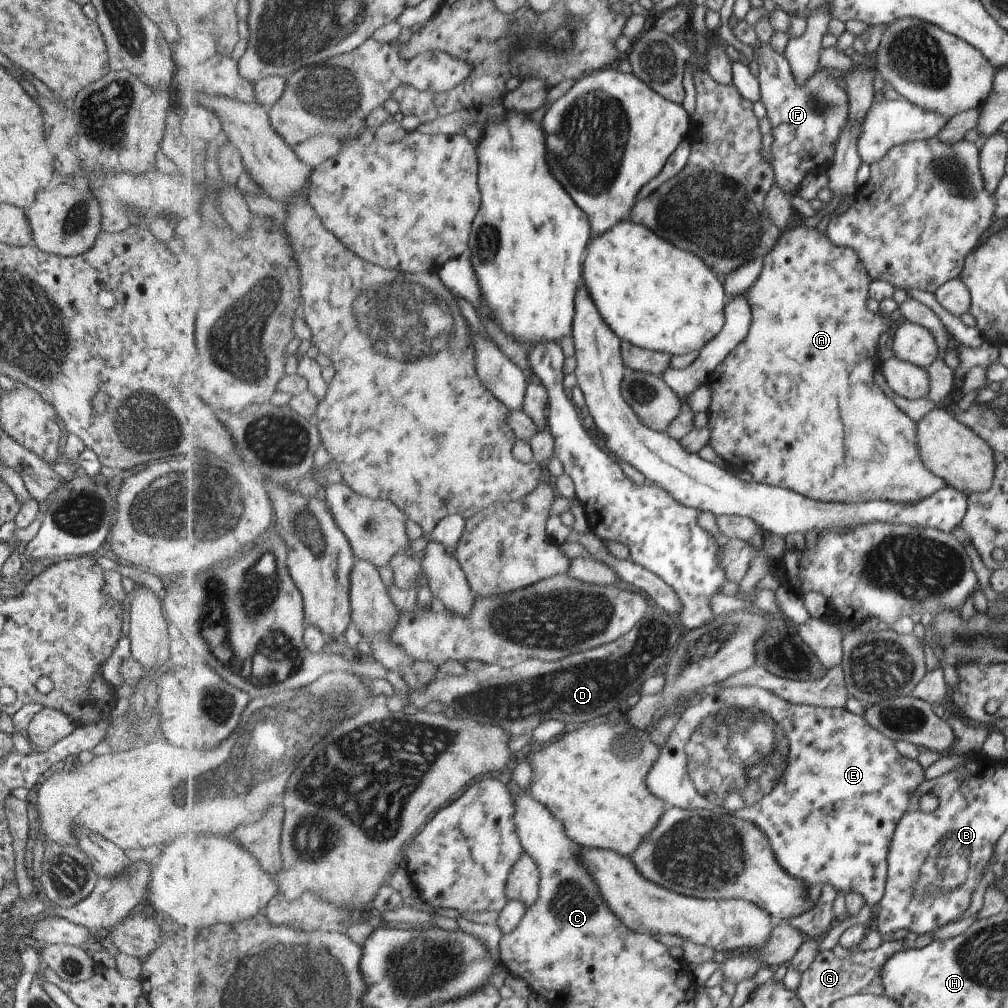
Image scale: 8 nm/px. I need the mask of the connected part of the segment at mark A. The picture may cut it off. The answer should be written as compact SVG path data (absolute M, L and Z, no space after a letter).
M801 224L794 228L784 230L777 241L776 246L767 257L764 258L764 267L756 283L748 290L747 295L752 306L752 325L747 338L727 355L721 366L717 367L707 378L706 387L708 391L712 389L712 400L708 404L709 428L712 432L712 442L715 448L721 446L723 438L729 438L729 442L737 440L739 436L743 438L745 434L755 440L755 428L763 428L769 420L777 418L777 434L773 434L773 440L777 440L777 448L773 450L753 450L753 440L751 448L747 450L747 460L745 462L731 462L741 468L745 468L752 474L753 480L763 482L768 485L778 486L801 493L806 497L823 502L859 502L859 500L869 500L869 498L881 498L884 501L894 503L913 504L923 501L924 498L941 490L945 485L942 478L930 472L920 458L920 451L916 443L916 422L913 421L902 411L891 399L880 389L879 380L875 380L873 374L873 364L875 364L875 348L879 342L881 334L887 334L891 319L885 315L877 316L877 313L869 312L865 306L867 300L867 286L873 282L872 278L866 273L864 263L860 261L857 251L846 246L837 246L829 238L829 235L819 232L814 225Z

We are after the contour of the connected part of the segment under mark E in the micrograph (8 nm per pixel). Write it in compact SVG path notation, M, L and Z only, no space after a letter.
M722 687L707 691L693 699L690 705L682 710L681 718L670 734L669 742L661 748L662 753L654 763L648 776L649 788L654 795L660 796L669 807L681 807L684 809L697 809L712 812L723 811L725 814L738 815L742 819L750 820L754 825L760 826L760 830L769 837L772 842L776 860L789 871L795 878L806 882L809 892L817 890L821 884L831 884L837 891L849 894L858 892L864 899L864 903L871 909L871 918L874 919L873 906L879 904L884 893L886 879L886 854L893 828L906 812L911 794L917 786L923 782L923 772L919 768L916 759L903 758L891 739L882 735L877 729L870 727L861 715L856 715L847 708L825 708L813 705L794 705L779 695L759 687L741 687L723 689Z

